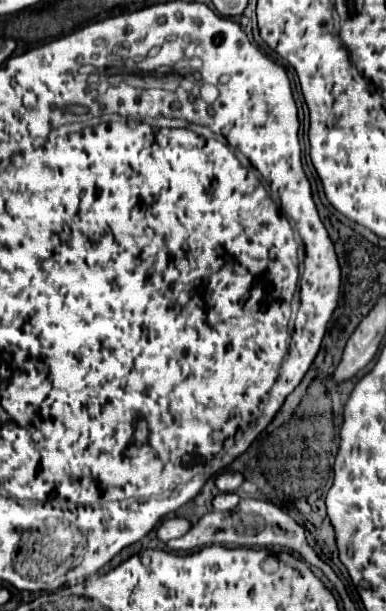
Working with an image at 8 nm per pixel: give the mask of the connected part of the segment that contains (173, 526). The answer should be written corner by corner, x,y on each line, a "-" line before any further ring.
170,518
170,520
164,520
164,522
158,526
156,536
158,536
158,540
168,542
168,540
172,540
172,538
184,536
186,530
190,530
190,522
188,522
188,520
182,520
182,518

